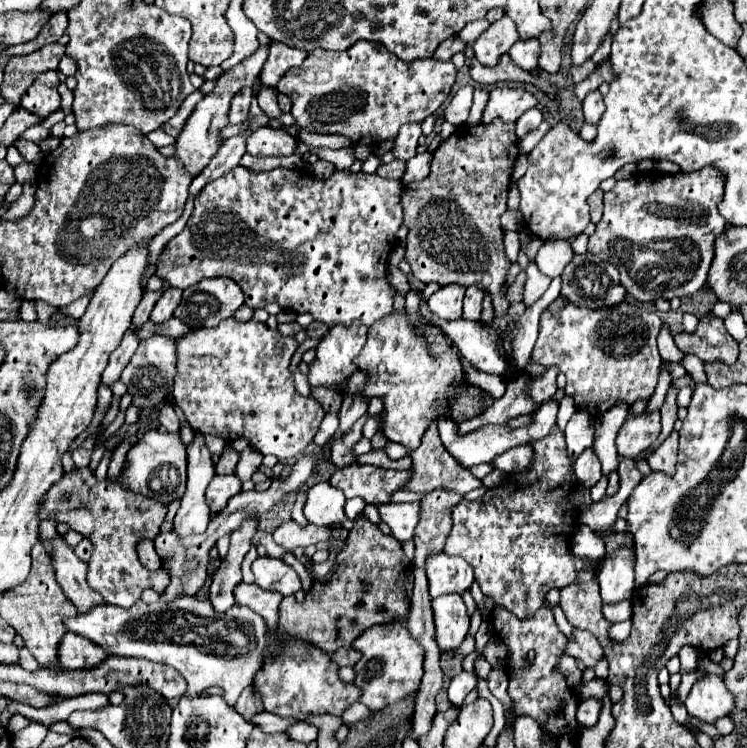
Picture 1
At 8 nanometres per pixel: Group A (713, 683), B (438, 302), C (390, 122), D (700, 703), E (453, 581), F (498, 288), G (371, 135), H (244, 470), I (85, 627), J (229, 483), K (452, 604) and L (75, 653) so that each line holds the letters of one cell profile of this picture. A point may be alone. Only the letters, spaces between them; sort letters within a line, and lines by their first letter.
A D
B
C G
E
F
H
I
J
K
L

